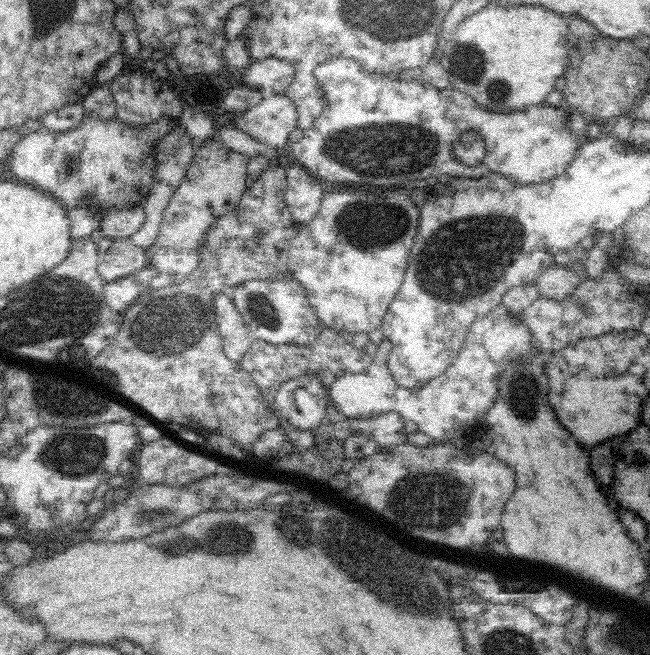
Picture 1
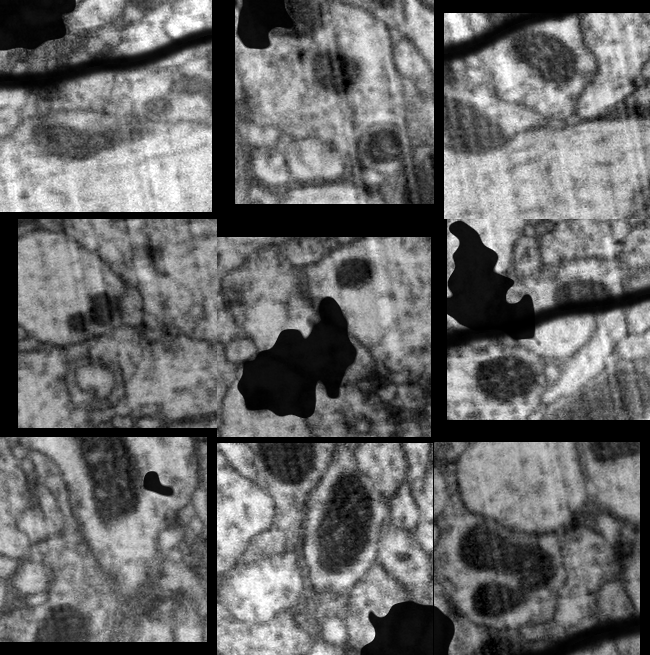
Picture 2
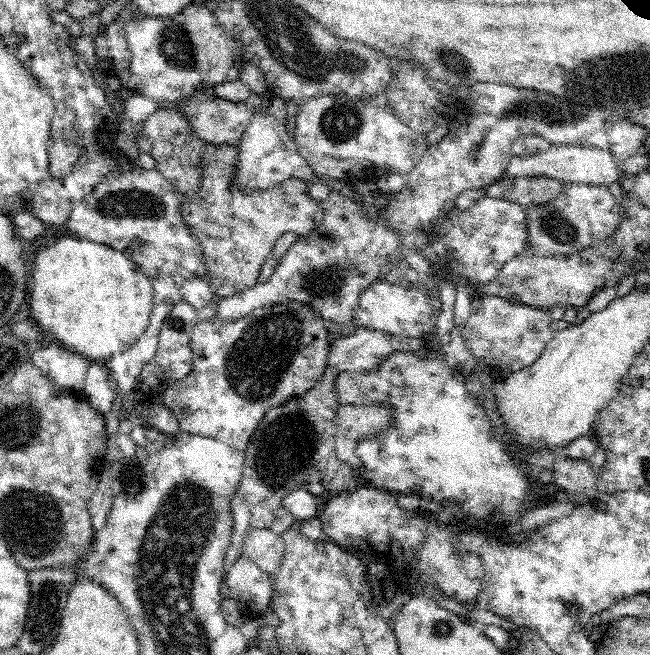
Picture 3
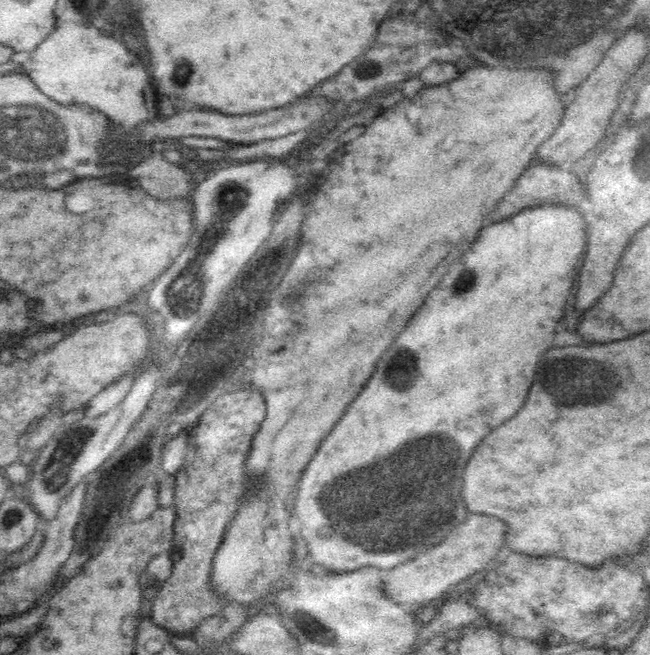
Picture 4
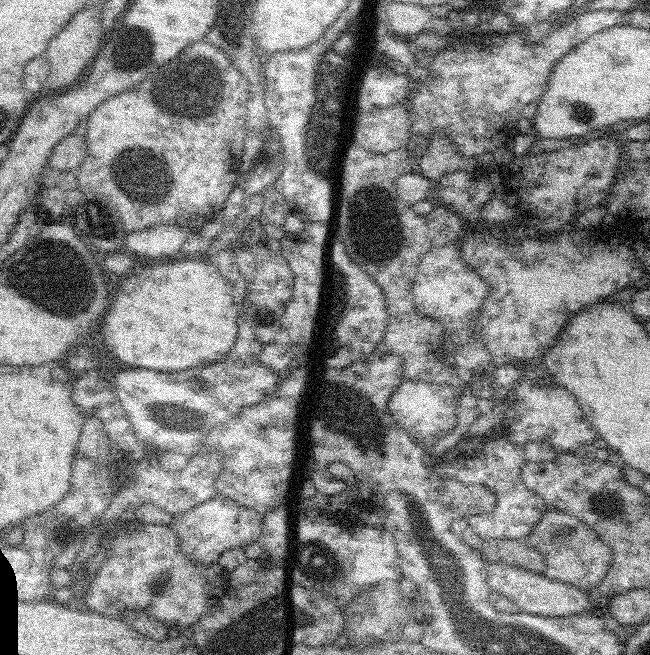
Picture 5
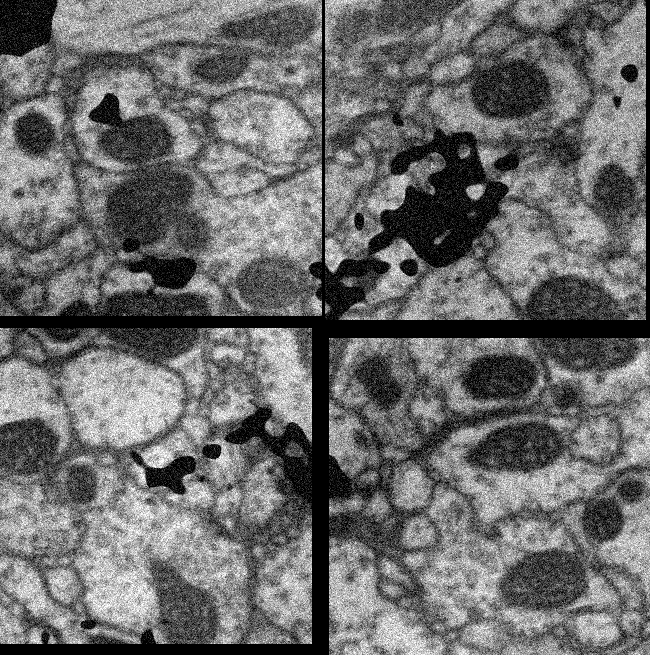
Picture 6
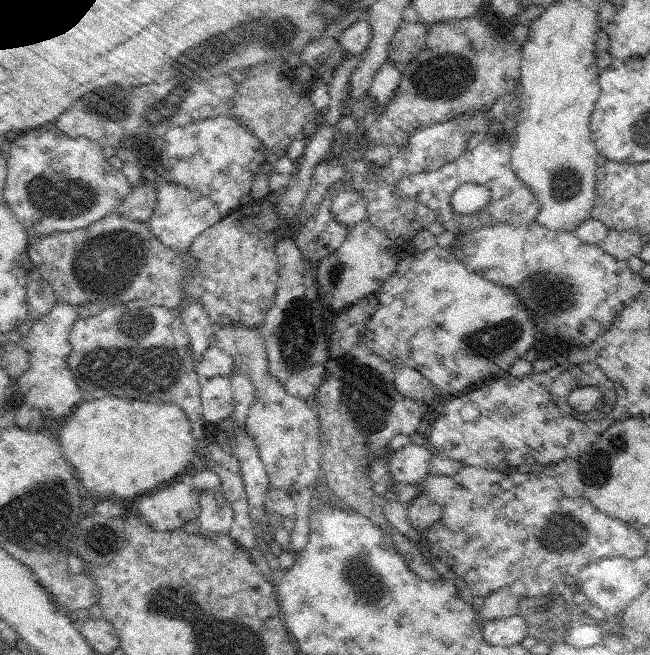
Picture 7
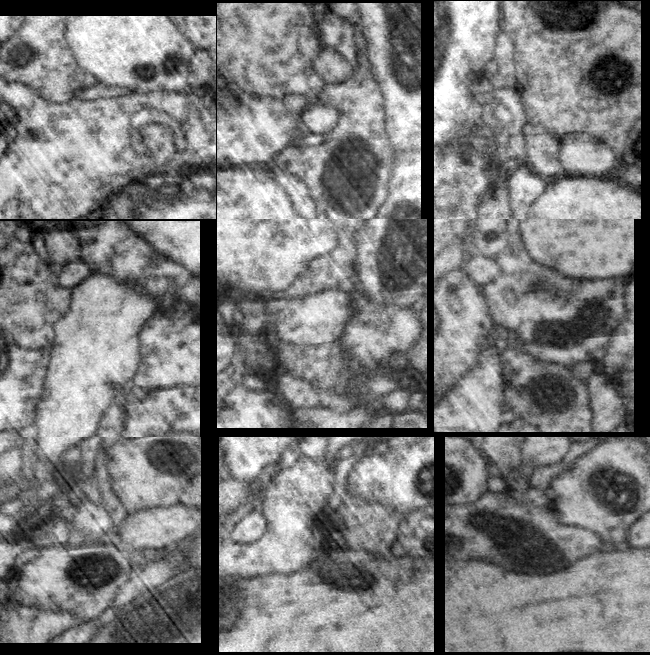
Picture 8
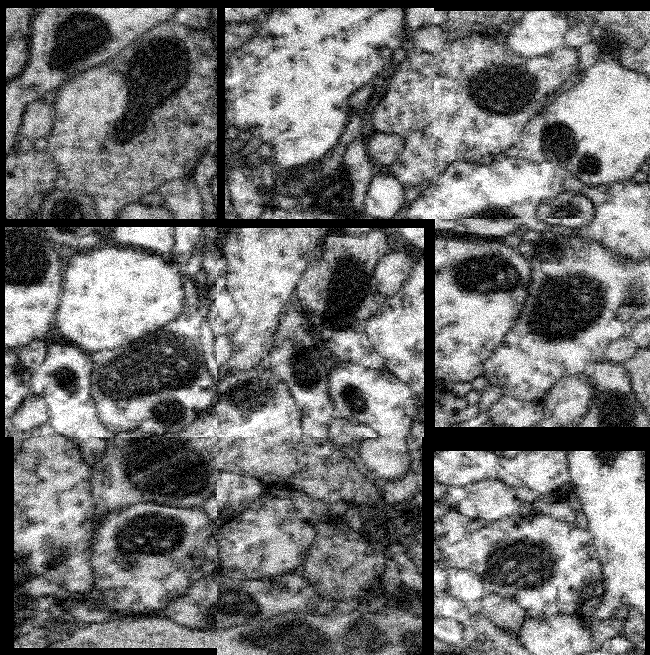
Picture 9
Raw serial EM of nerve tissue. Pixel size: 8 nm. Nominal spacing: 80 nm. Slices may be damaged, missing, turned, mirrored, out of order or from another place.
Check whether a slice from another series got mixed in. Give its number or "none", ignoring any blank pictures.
4

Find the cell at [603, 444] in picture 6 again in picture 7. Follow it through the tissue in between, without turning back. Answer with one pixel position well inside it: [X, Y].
[580, 375]

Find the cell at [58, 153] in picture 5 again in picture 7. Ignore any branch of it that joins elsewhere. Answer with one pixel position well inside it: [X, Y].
[102, 637]

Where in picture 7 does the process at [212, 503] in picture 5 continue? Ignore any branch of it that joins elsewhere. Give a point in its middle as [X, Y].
[140, 205]

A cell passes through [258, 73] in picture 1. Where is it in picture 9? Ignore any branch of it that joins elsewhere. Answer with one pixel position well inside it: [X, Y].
[383, 148]

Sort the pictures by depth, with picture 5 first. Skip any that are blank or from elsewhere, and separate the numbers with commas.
5, 3, 8, 2, 7, 9, 6, 1

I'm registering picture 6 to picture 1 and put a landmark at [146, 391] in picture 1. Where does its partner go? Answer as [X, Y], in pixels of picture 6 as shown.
[240, 225]

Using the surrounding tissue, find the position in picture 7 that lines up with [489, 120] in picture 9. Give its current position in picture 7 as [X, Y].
[537, 511]

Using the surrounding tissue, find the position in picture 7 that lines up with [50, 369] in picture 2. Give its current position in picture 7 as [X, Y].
[632, 395]

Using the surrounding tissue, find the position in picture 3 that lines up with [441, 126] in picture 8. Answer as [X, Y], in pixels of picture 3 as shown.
[186, 453]

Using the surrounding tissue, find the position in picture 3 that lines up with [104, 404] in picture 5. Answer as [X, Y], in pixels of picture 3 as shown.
[66, 190]

